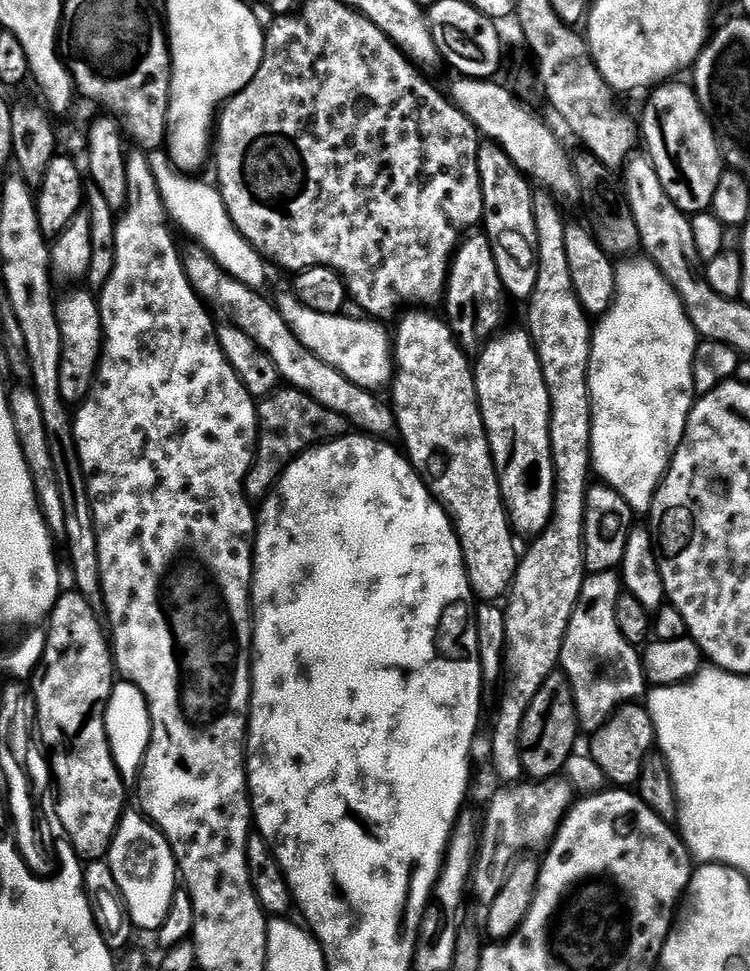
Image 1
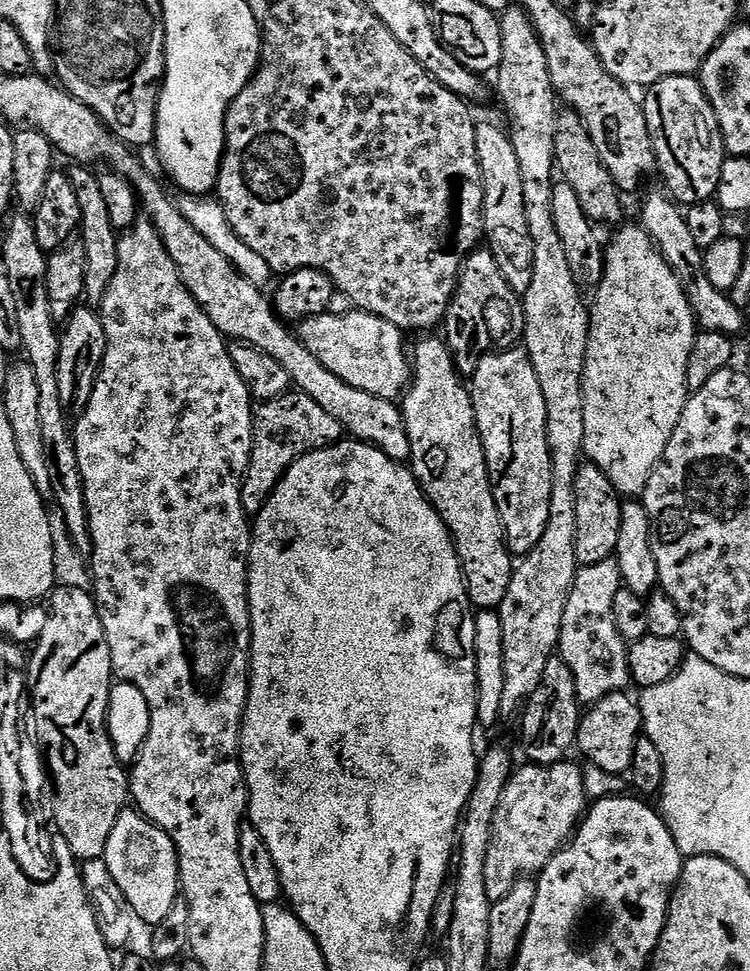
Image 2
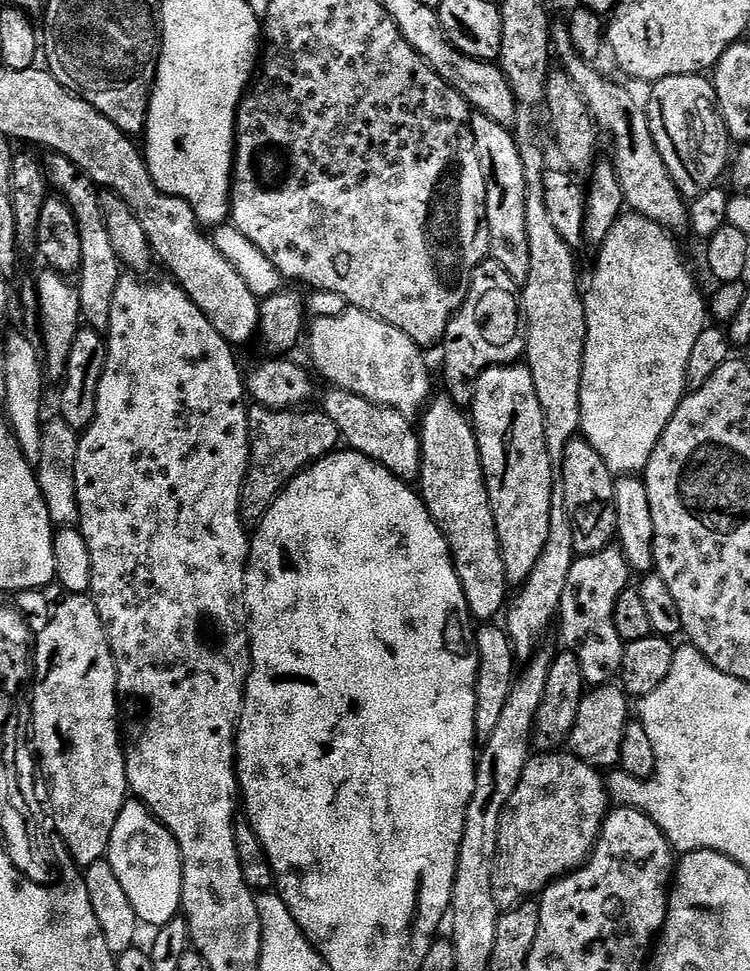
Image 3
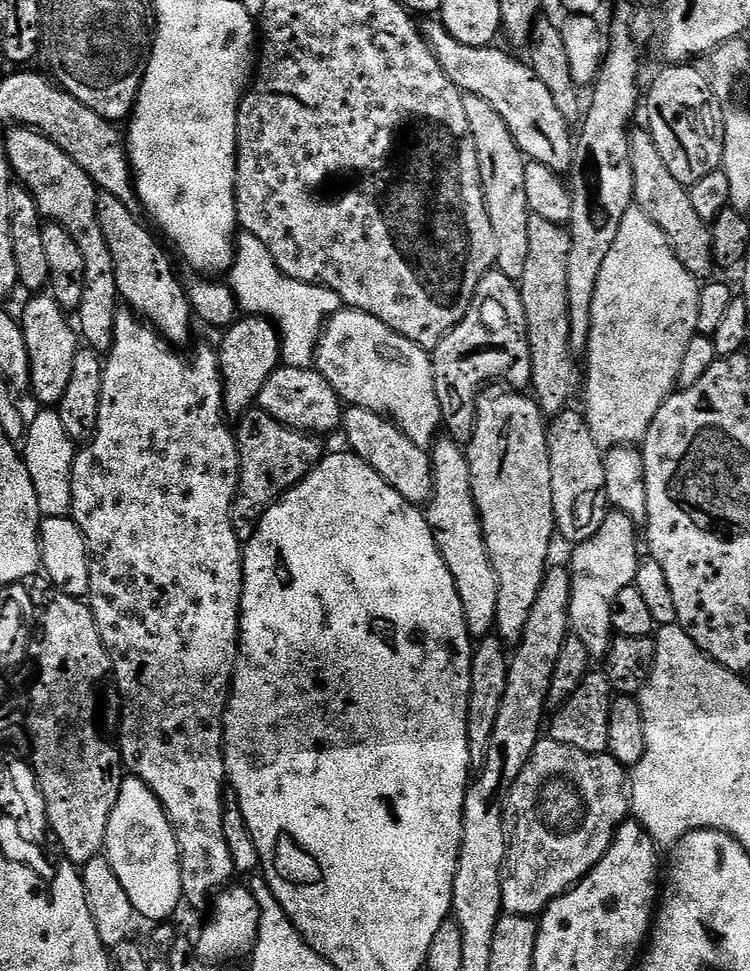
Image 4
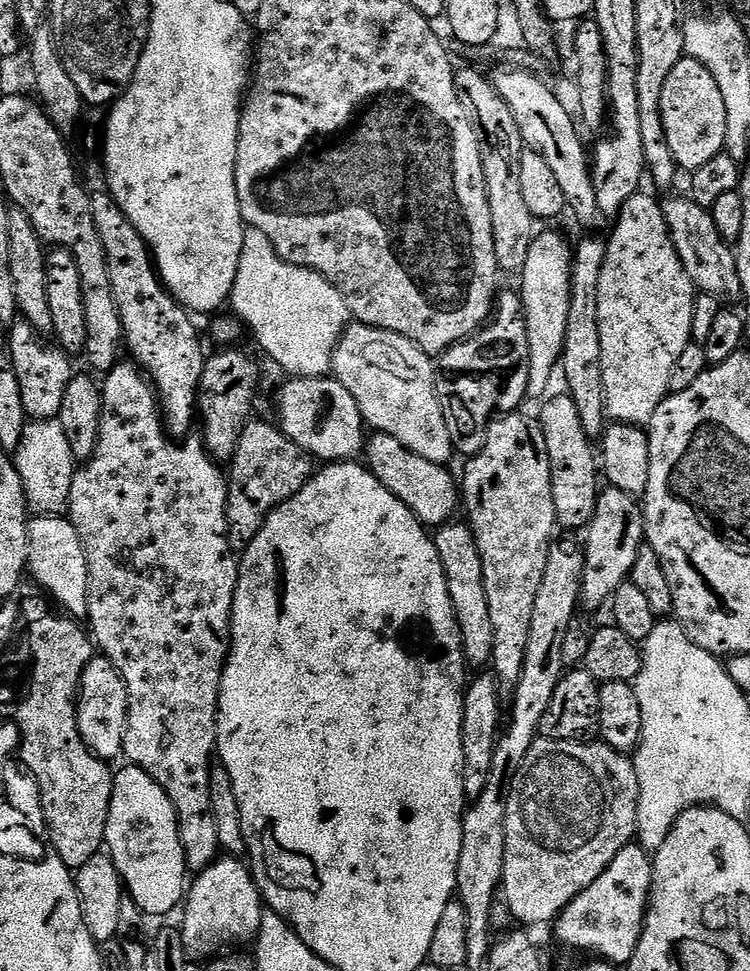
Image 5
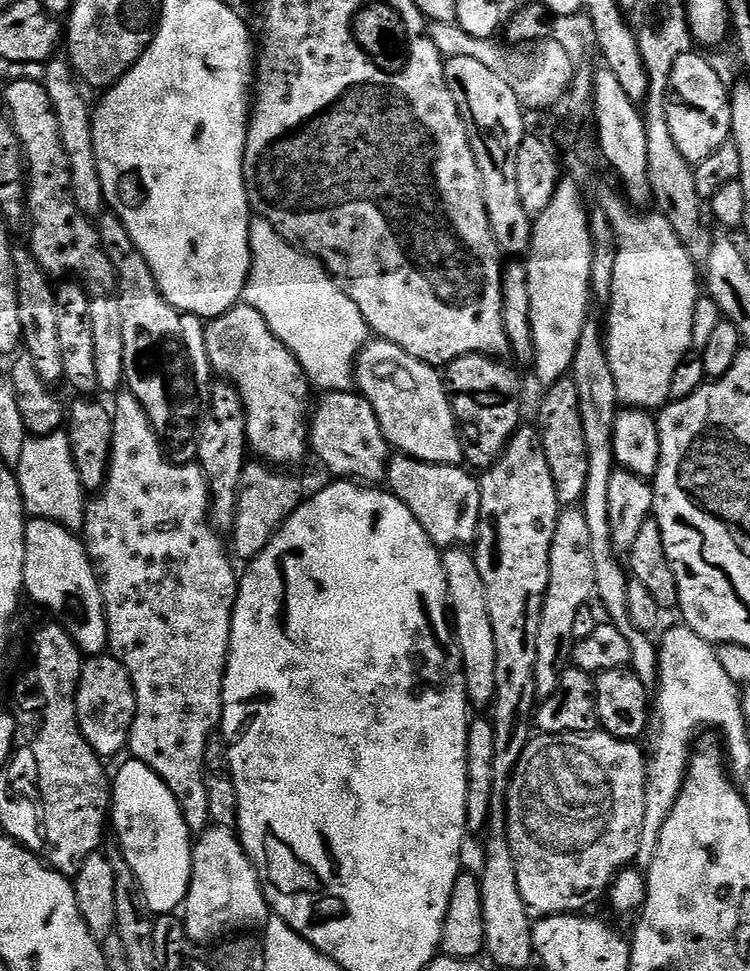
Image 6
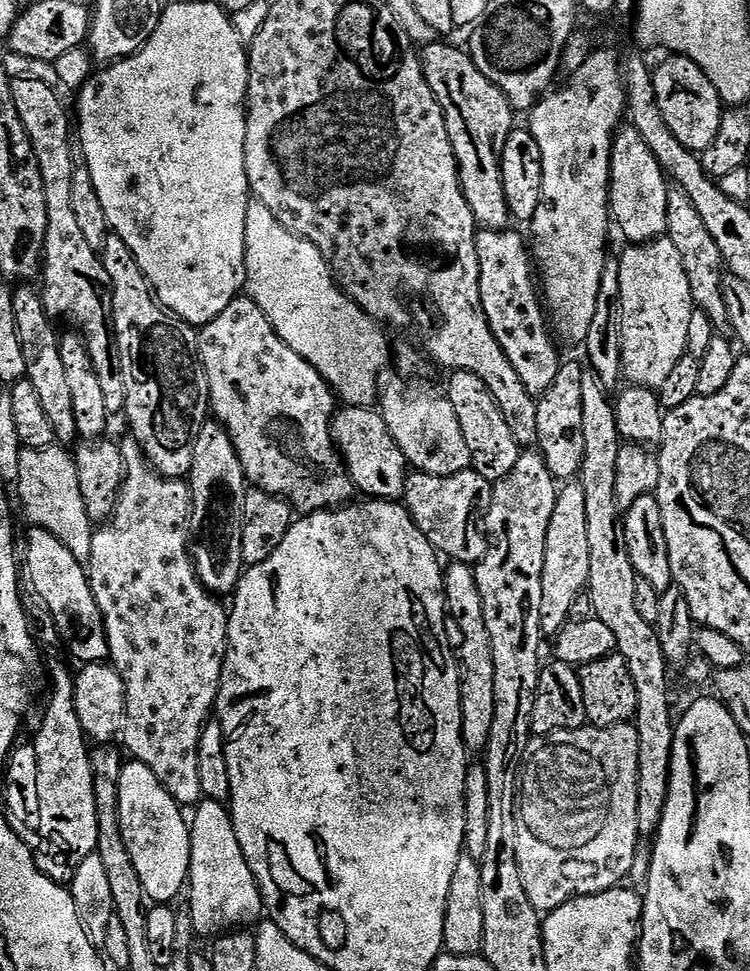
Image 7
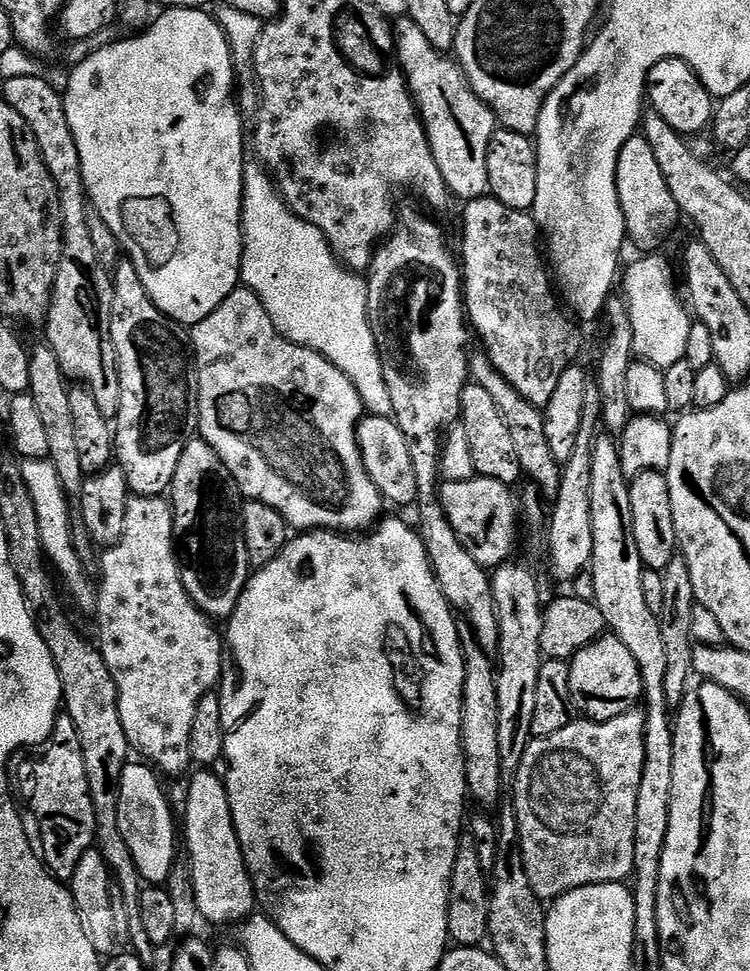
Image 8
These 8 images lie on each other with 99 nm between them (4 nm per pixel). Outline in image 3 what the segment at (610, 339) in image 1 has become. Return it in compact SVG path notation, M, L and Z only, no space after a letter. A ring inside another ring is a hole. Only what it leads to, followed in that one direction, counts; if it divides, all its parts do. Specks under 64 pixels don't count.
M621 215L599 245L592 285L587 285L583 293L586 346L580 432L613 474L640 474L650 462L654 446L658 446L670 418L674 418L674 410L686 395L686 362L690 362L694 342L698 342L698 334L706 326L706 296L696 289L696 280L688 273L672 240L675 239L650 218Z

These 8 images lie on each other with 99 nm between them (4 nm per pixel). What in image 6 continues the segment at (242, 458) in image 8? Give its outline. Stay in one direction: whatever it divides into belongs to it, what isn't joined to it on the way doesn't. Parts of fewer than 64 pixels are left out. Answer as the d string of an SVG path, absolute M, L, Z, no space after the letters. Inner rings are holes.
M243 302L235 304L222 315L207 321L204 341L208 363L212 365L213 373L217 377L229 380L244 403L249 449L261 461L273 466L292 466L288 464L296 464L304 455L309 455L310 404L308 408L308 392L310 393L310 385L308 378L304 375L302 366L294 358L294 354L290 354L290 350L286 350L286 346L278 342L270 326L266 326L262 314L258 314L258 310L254 310L254 306L249 304Z

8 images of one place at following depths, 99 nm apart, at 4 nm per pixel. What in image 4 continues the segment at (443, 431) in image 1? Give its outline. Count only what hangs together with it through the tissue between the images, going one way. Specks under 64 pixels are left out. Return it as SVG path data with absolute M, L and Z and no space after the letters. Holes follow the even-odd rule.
M440 438L433 443L430 455L432 458L432 499L426 505L428 525L434 534L434 542L454 578L458 598L462 598L468 632L473 638L491 637L496 626L496 615L498 614L498 574L494 574L494 566L490 560L490 554L486 550L486 538L482 530L478 506L474 502L468 453L455 440Z

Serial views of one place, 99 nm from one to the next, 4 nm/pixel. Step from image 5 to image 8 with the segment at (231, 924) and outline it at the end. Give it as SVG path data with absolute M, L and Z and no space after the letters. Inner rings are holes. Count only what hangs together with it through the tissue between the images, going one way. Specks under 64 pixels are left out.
M196 770L191 773L192 781L188 784L188 797L184 800L184 824L182 820L182 840L188 843L186 863L192 870L194 894L197 910L201 917L212 924L232 924L243 921L253 915L257 907L256 894L252 890L252 880L248 877L248 868L244 864L242 846L238 842L238 834L234 826L234 818L230 814L228 791L223 779L215 776L212 770Z

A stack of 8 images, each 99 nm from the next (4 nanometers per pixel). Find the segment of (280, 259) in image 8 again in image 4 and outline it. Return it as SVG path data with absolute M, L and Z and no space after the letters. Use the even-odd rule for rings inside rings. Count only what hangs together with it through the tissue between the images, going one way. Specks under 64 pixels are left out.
M247 234L241 235L236 245L230 287L241 313L265 316L275 324L280 332L280 354L287 367L312 368L315 365L316 345L320 343L324 326L342 308L338 294L318 284L307 284L290 278L276 265L274 258L270 258L270 250L266 250L258 238Z

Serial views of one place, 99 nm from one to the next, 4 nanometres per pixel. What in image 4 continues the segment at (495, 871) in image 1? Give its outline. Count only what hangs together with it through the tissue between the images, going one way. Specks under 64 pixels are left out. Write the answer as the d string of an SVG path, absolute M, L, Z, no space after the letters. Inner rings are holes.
M551 738L540 739L504 804L508 859L502 881L503 911L510 916L539 917L549 902L569 892L591 872L629 816L630 776L624 765L610 754L586 754Z

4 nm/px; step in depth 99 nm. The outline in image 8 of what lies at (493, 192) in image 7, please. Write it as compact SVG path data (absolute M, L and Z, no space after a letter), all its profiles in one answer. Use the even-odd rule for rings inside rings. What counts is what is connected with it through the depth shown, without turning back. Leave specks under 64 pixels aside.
M407 18L397 19L394 35L400 69L412 91L412 100L428 135L434 162L438 162L438 170L442 170L442 178L446 178L449 193L455 199L457 196L460 202L489 195L486 154L490 138L498 127L496 115L468 85L459 63L451 55L430 46L416 23Z

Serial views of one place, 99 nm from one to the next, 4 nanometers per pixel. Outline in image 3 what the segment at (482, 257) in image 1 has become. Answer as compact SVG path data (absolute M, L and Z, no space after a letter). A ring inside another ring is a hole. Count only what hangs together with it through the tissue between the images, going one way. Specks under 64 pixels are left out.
M486 259L472 271L464 305L456 311L444 331L443 348L447 395L461 406L471 405L476 379L487 368L499 364L515 364L523 357L522 309L518 286L510 278L510 274L502 270L497 260Z

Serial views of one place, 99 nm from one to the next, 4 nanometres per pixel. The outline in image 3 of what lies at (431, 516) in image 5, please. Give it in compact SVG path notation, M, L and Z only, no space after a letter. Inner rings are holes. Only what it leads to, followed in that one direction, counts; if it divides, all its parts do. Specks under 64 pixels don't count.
M333 387L332 392L324 396L322 411L338 426L343 443L351 451L360 452L372 460L377 460L382 467L390 470L399 480L412 482L420 475L420 434L414 427L413 421L393 408L383 408L380 404L372 404L366 398L355 396L349 392L343 392L341 388Z

